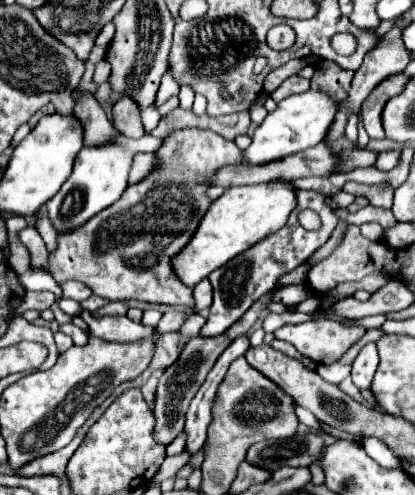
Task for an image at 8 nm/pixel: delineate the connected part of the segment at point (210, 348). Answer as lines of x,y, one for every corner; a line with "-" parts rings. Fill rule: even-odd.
269,294
261,296
261,300
257,300
257,302
245,312
245,316
243,316
237,324
233,324
233,328
229,328
229,330
227,330
225,334
221,334
221,336
215,336
215,338
197,338
197,336
195,336
195,338
185,346
181,358
179,358
171,368
167,368
167,370
163,372
163,376
161,376
161,380
159,380
159,388
157,388
157,400
155,400
155,436
157,436
157,442
161,442
161,444
167,446
169,442
173,442
173,440
177,438
177,434
183,430
185,412
187,412
193,396
197,394
197,388
201,388
201,384
205,382
205,376
209,374
209,370
213,368
213,364
217,362
217,358
221,356
221,352
223,352
235,338
245,336
245,334
251,330
251,326
255,324
255,320
259,318
259,314
265,310
265,306
267,306
269,302
271,302
271,296
269,296

